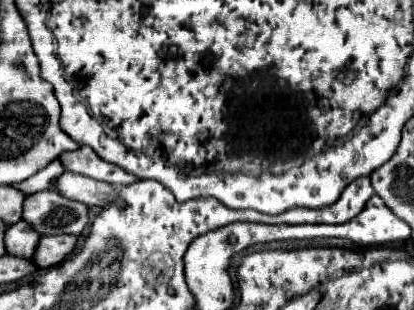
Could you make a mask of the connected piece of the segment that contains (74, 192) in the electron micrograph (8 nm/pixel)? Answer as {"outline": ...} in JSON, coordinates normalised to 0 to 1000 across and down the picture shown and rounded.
{"outline":[[[152,558],[138,571],[133,584],[133,616],[157,635],[157,642],[181,642],[196,648],[205,661],[258,661],[258,648],[268,635],[278,635],[283,610],[263,590],[244,590],[244,584],[220,584],[215,571],[186,565],[186,558]]]}

